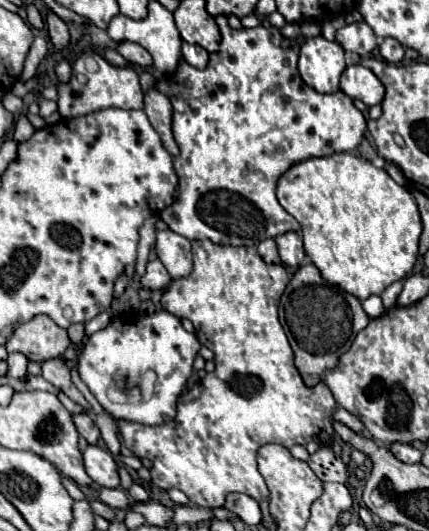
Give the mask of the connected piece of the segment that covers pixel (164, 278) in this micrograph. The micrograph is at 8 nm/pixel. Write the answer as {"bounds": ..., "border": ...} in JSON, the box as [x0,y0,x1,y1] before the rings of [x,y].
{"bounds":[141,259,171,291],"border":[[[151,259],[147,263],[147,273],[141,277],[141,285],[145,289],[157,291],[157,289],[165,289],[167,283],[171,281],[171,275],[167,273],[167,269],[161,265],[159,259]]]}

